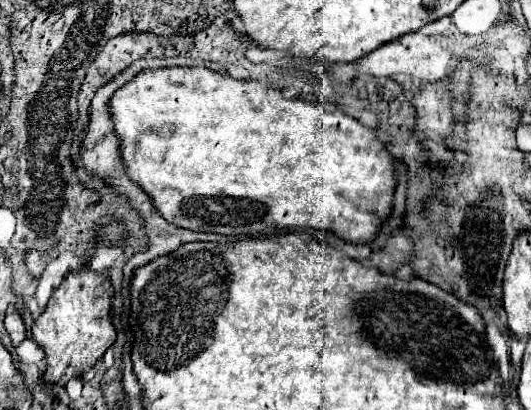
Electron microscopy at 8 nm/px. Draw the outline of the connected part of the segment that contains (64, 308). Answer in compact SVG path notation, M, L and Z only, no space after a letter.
M85 267L79 271L71 271L53 291L45 311L31 327L33 341L43 349L47 361L41 383L61 387L67 385L71 377L79 377L89 371L115 343L115 327L109 319L111 295L113 289L109 279Z

